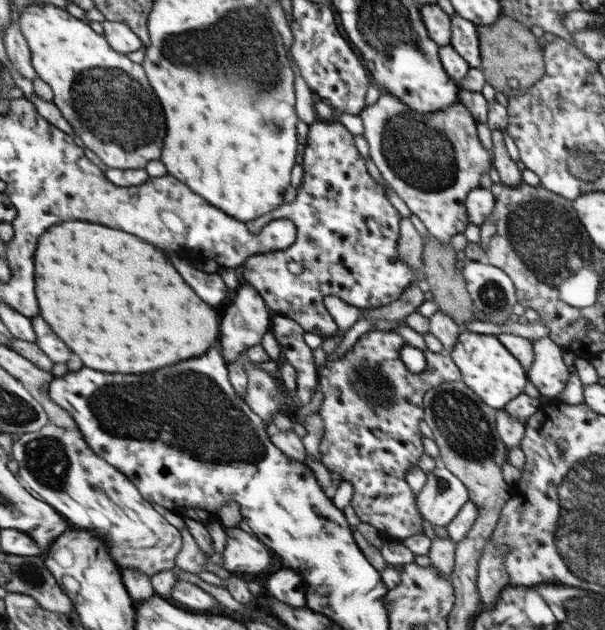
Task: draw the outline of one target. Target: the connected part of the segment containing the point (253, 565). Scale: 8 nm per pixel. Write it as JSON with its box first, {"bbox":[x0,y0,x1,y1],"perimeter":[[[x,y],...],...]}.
{"bbox":[222,527,272,573],"perimeter":[[[239,527],[225,528],[226,548],[222,553],[222,567],[232,573],[260,573],[270,567],[272,555],[254,535]]]}

